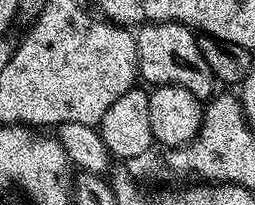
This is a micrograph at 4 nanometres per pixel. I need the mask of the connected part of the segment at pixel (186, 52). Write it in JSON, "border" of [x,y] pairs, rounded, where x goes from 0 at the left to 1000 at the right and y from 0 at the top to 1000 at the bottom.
{"border":[[[584,102],[529,146],[533,171],[533,346],[553,400],[584,420],[678,415],[729,424],[745,463],[788,483],[835,468],[855,400],[808,327],[808,288],[792,288],[792,249],[776,249],[773,166],[729,122],[694,102]]]}

